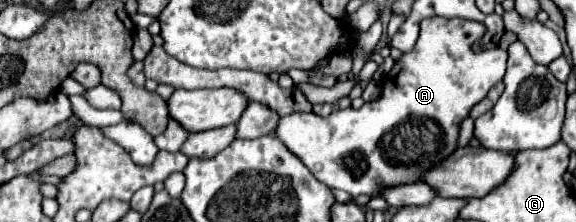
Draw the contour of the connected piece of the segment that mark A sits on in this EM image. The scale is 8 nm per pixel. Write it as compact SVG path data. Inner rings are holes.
M429 18L421 22L421 34L415 48L395 60L391 72L383 80L381 96L373 102L363 104L359 110L345 108L333 110L327 118L313 112L293 112L279 120L279 140L297 154L303 164L329 188L345 190L351 196L379 196L385 188L415 184L423 180L423 174L441 164L457 150L459 126L469 110L487 96L487 92L505 76L507 52L491 48L481 54L471 50L473 42L481 40L485 26L463 18Z

